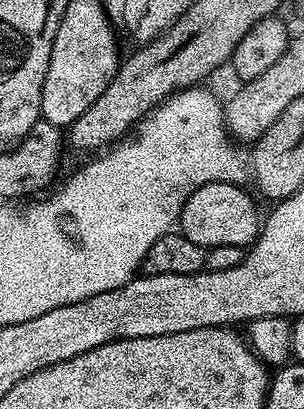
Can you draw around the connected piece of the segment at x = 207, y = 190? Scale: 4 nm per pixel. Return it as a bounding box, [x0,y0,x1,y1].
[180,183,262,249]

